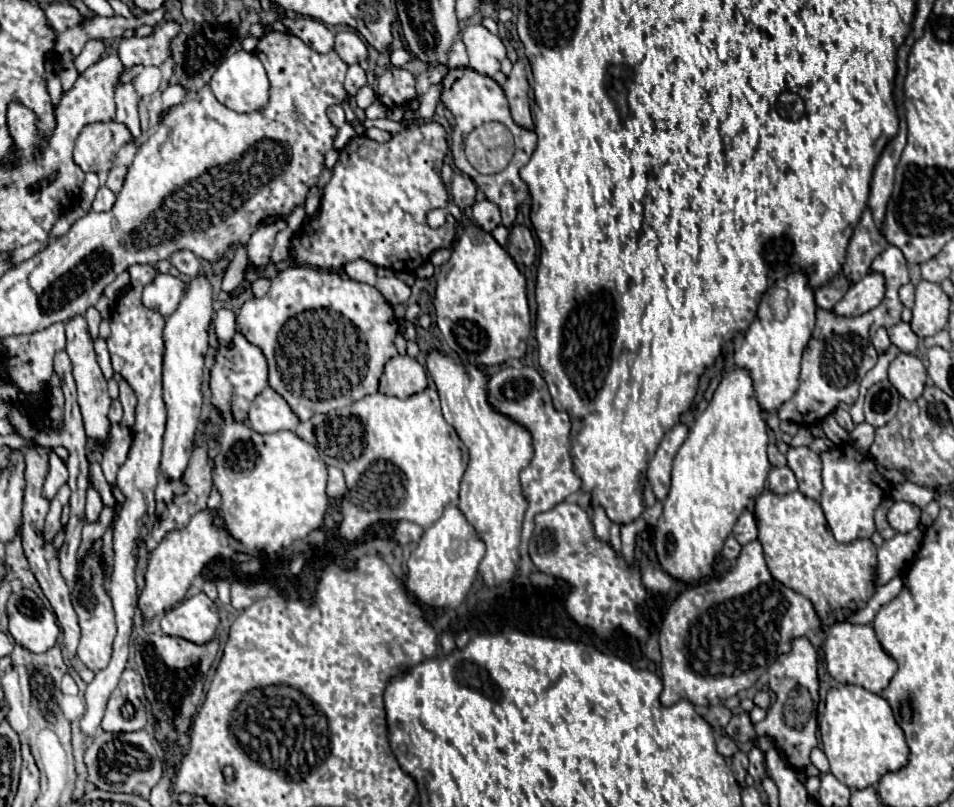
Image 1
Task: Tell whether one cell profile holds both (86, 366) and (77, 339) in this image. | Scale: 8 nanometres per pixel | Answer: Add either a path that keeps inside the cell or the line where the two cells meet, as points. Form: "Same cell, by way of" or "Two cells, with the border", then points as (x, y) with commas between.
Same cell, by way of (80, 353)

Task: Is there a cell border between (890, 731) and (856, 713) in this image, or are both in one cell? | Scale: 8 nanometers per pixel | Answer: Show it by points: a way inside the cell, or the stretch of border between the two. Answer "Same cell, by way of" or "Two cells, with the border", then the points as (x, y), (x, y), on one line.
Same cell, by way of (878, 727)

